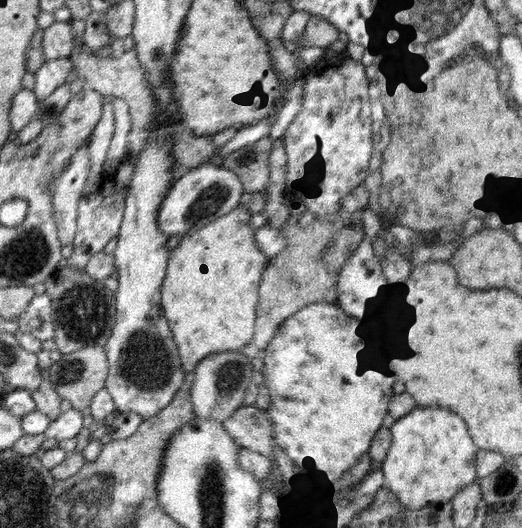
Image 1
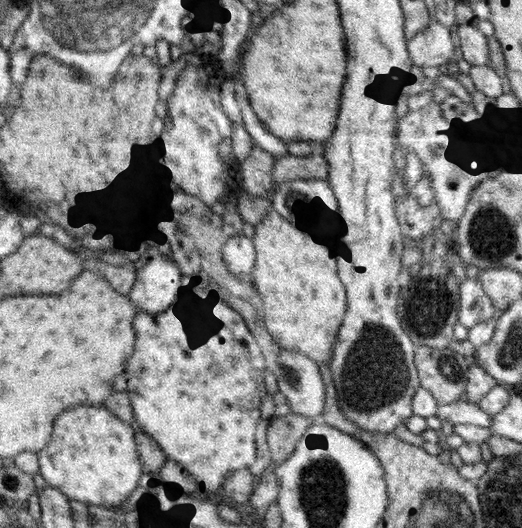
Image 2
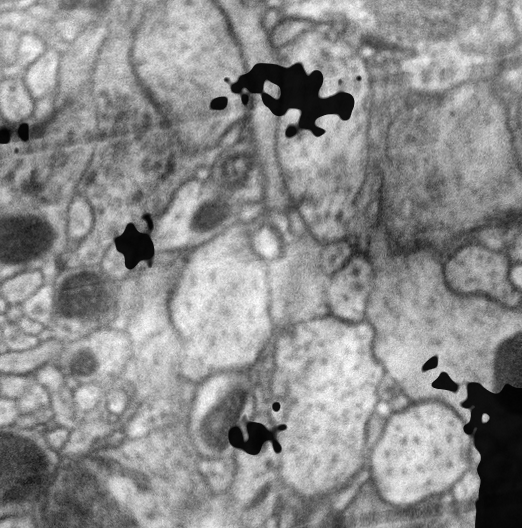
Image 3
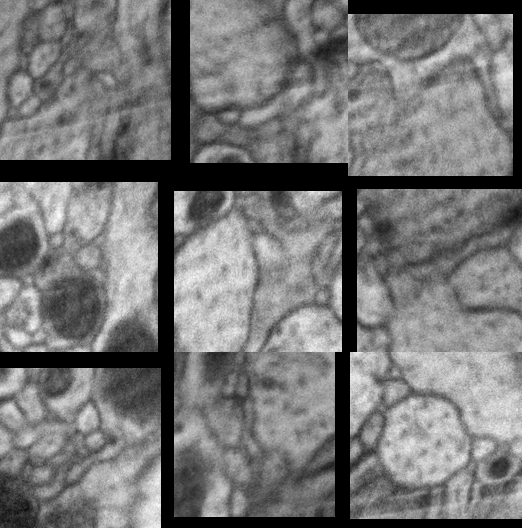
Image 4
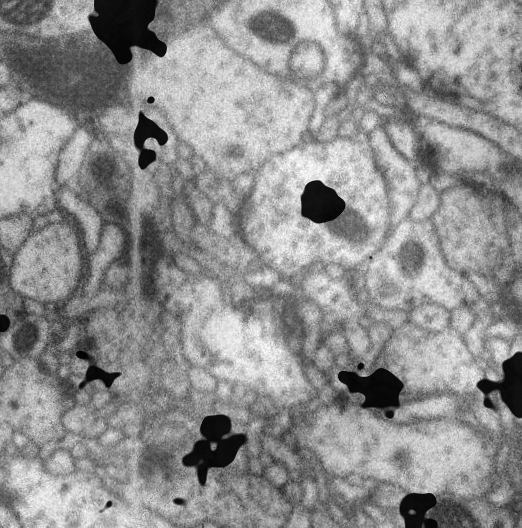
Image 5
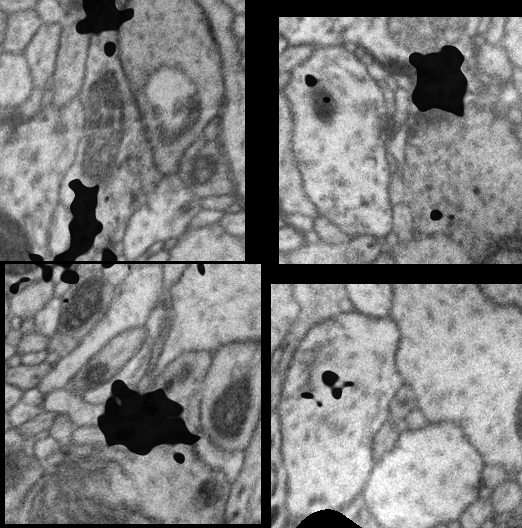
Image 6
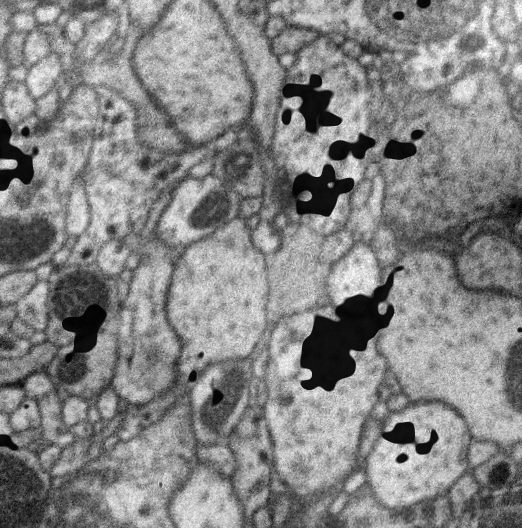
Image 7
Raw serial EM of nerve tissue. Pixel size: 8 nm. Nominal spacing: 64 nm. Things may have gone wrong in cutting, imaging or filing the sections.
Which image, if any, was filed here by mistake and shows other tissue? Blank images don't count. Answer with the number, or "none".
5

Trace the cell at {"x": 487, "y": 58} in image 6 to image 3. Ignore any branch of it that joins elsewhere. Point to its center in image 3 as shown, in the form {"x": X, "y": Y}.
{"x": 500, "y": 31}

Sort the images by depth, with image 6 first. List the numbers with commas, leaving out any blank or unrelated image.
6, 3, 7, 1, 4, 2

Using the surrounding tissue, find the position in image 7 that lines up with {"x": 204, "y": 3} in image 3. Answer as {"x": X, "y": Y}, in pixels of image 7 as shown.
{"x": 201, "y": 8}

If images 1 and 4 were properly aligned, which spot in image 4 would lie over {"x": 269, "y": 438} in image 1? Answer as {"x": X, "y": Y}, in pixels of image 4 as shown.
{"x": 243, "y": 431}

